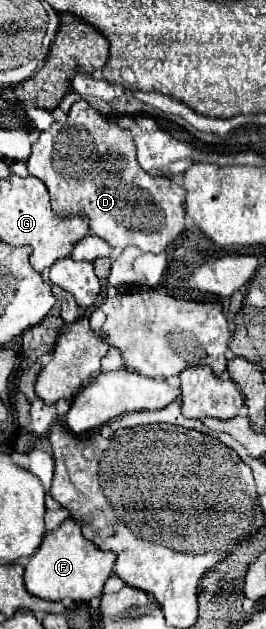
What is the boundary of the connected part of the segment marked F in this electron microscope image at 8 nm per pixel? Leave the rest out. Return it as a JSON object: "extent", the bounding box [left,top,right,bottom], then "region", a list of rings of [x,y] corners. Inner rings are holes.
{"extent":[24,517,116,605],"region":[[[68,517],[56,531],[46,533],[38,551],[30,557],[24,573],[24,585],[30,595],[36,595],[44,601],[74,601],[78,605],[90,603],[94,597],[100,597],[104,585],[114,569],[116,555],[112,551],[100,551],[90,543],[78,523]]]}

